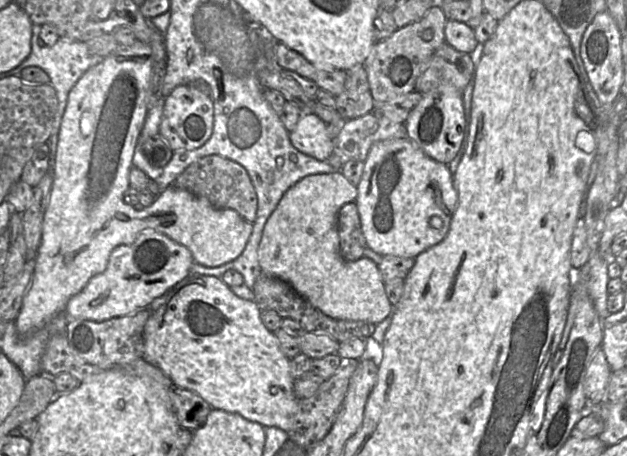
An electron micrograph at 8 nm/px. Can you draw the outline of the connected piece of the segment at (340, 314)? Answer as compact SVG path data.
M336 171L332 173L311 174L302 178L297 183L295 183L288 191L286 191L286 193L279 201L276 209L268 218L264 226L262 238L258 247L258 260L263 273L280 278L285 282L289 283L300 296L302 296L313 307L320 310L325 315L337 320L364 321L376 325L384 319L390 317L394 307L392 306L386 295L385 283L379 271L379 267L373 260L367 257L362 257L355 261L348 261L343 258L340 250L339 233L337 227L338 212L344 204L347 204L349 202L355 202L357 195L357 186L352 185L341 173L341 171Z

